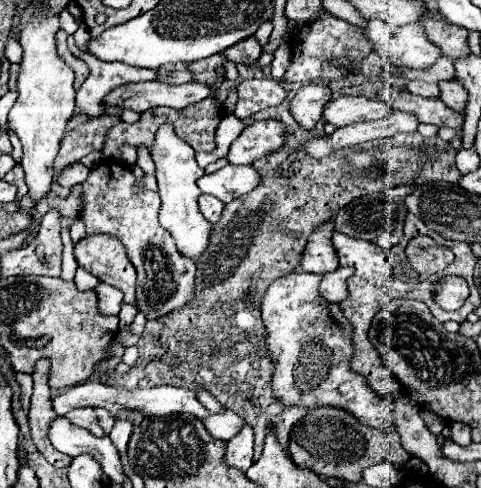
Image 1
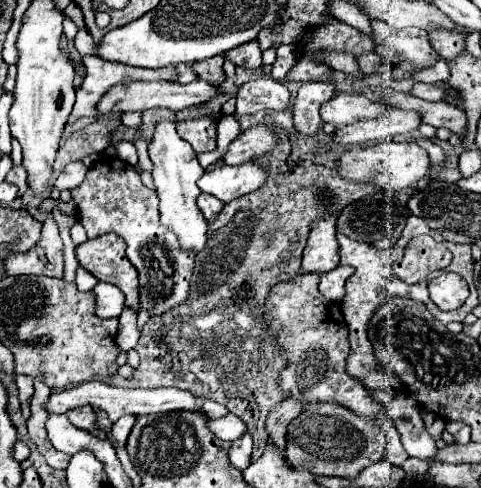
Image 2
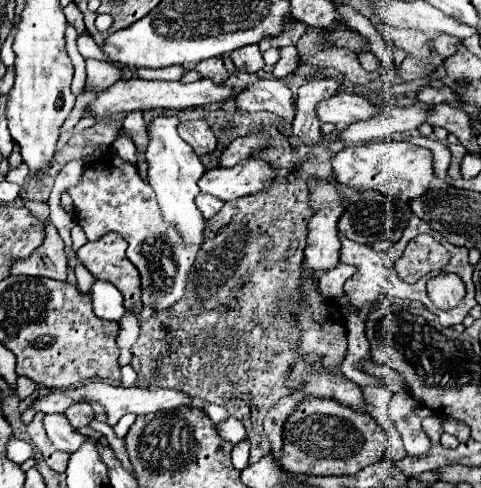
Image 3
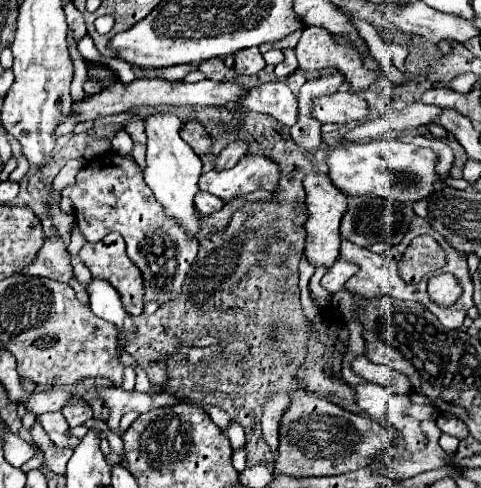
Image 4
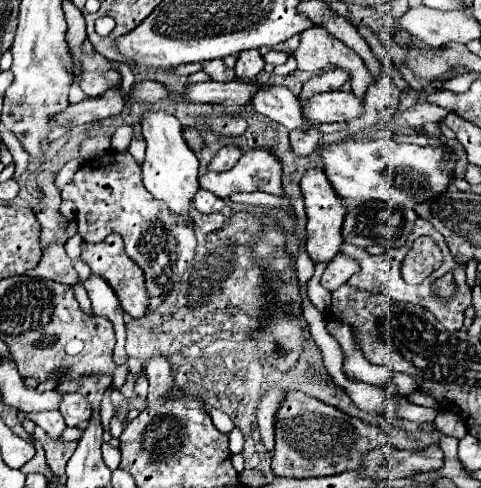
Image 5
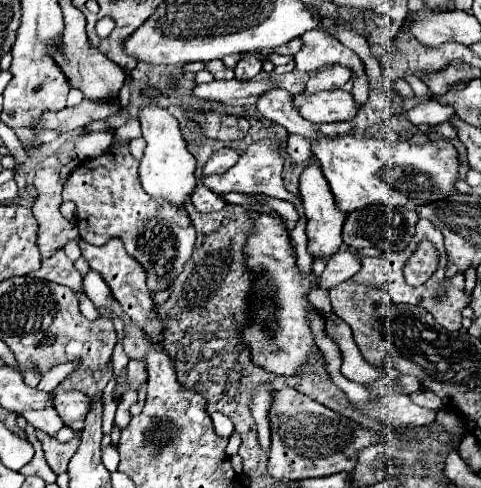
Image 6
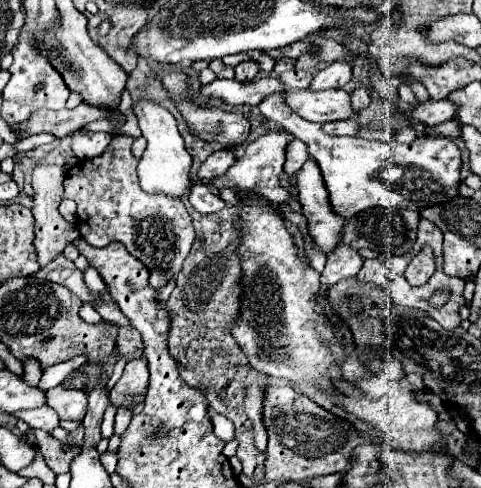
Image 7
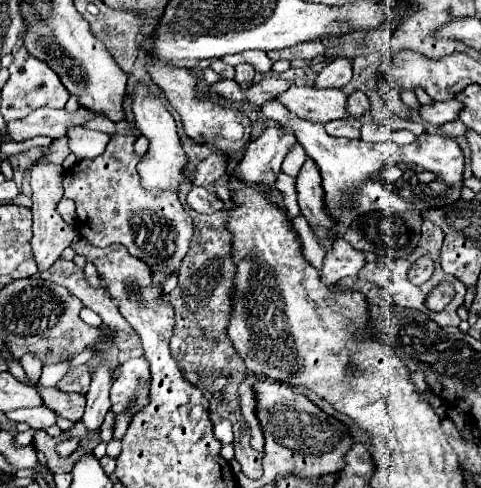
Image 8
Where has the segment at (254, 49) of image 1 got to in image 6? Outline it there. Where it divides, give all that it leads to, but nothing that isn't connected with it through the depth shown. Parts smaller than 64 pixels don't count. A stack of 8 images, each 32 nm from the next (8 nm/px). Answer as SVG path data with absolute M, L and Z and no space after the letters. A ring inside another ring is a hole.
M254 52L242 54L242 60L236 64L236 78L238 80L252 80L262 70L262 60Z

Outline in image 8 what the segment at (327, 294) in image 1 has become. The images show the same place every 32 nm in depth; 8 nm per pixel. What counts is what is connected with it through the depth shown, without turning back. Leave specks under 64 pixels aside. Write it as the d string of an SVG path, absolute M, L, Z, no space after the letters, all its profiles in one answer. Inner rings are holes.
M340 238L326 252L324 268L320 270L320 280L326 286L334 286L338 280L346 276L356 276L362 266L364 266L364 254L360 250L354 250L348 242Z

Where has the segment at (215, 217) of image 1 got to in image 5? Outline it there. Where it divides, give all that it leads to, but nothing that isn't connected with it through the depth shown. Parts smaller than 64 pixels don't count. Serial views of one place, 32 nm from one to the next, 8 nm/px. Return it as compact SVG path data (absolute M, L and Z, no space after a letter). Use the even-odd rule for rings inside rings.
M198 190L194 200L192 200L192 204L202 214L212 214L212 212L222 210L226 206L226 202L222 198L218 198L218 196L214 196L212 192L206 192L206 190Z

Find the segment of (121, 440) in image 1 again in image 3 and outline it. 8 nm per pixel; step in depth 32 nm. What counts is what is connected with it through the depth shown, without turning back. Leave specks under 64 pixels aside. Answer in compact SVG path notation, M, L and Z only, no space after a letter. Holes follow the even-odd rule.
M126 414L118 421L116 426L113 427L113 430L119 439L124 440L130 427L135 422L136 417L136 414Z

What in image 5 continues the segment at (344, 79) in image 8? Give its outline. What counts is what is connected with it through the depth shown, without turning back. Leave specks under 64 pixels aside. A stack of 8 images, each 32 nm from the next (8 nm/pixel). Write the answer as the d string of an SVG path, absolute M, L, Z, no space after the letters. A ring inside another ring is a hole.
M340 68L322 72L322 74L310 78L310 80L304 84L304 88L302 88L302 92L300 92L298 98L302 100L302 106L304 106L304 100L308 100L308 96L316 96L316 94L320 94L320 92L334 92L334 90L338 90L346 80L348 80L348 74L346 74L344 70L340 70Z

